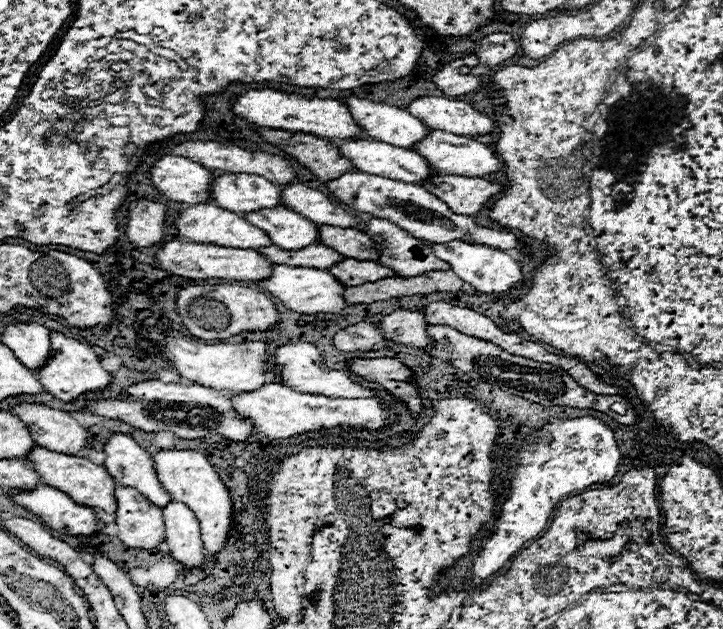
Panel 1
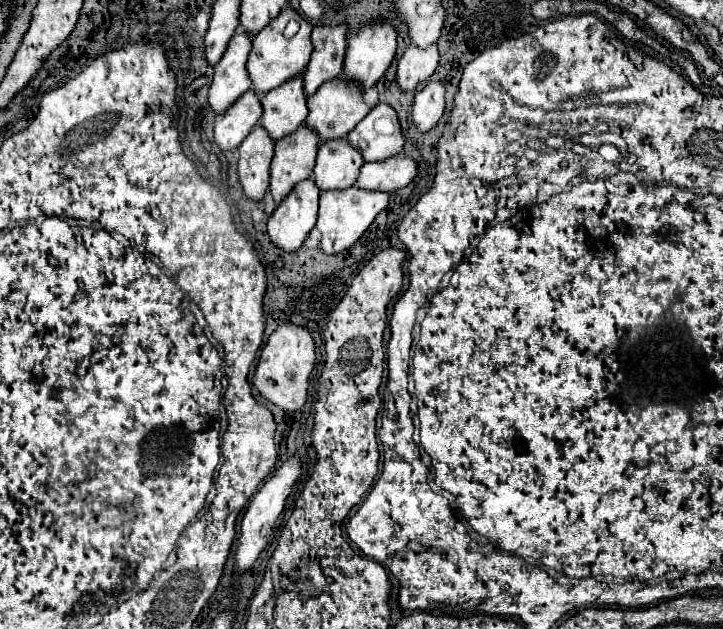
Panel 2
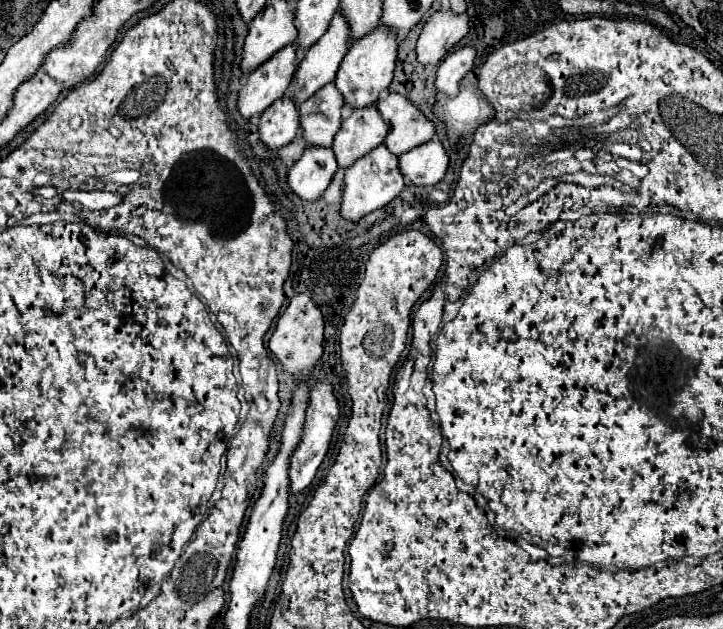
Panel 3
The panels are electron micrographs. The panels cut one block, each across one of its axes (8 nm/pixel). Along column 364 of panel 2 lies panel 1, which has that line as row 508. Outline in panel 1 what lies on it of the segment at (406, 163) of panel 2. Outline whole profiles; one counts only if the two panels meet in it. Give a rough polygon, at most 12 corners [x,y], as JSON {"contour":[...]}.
{"contour":[[172,500],[162,518],[170,554],[186,568],[204,560],[200,526]]}

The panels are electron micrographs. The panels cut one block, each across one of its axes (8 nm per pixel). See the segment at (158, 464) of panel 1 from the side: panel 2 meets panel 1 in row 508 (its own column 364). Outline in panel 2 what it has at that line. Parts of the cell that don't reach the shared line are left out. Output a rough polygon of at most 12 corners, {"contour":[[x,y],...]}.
{"contour":[[386,192],[320,194],[324,254],[346,252],[388,206]]}

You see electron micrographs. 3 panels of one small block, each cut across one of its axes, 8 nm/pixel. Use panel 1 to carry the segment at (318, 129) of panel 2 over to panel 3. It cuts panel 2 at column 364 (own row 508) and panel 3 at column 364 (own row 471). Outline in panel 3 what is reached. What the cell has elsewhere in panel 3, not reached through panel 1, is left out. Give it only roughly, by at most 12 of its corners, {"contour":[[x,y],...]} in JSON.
{"contour":[[384,24],[350,46],[334,84],[354,108],[392,82],[398,34]]}

